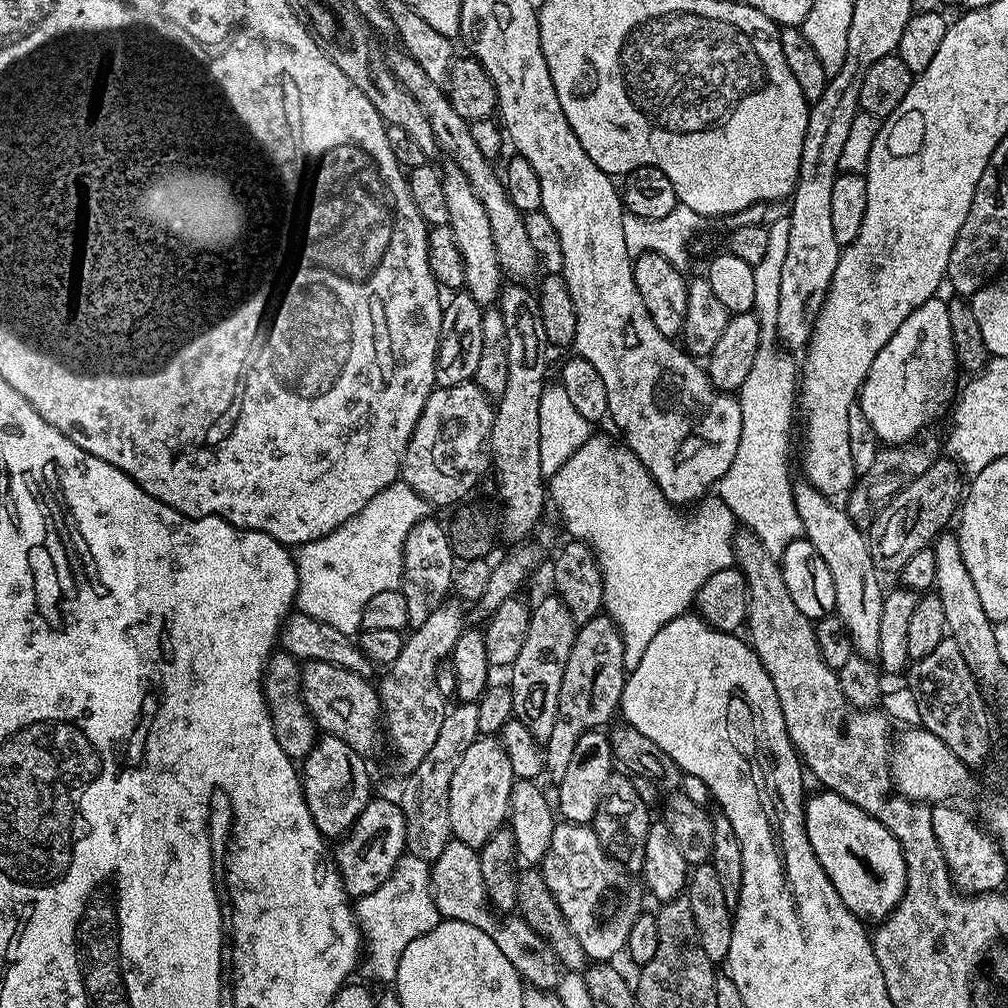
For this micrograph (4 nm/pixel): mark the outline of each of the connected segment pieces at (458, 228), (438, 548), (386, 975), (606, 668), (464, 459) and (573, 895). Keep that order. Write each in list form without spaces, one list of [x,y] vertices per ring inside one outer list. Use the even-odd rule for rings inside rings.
[[[463,175],[447,177],[444,186],[444,197],[448,207],[448,215],[452,226],[452,233],[456,244],[460,247],[460,253],[464,258],[464,288],[481,306],[488,306],[492,300],[501,295],[502,277],[500,275],[500,263],[494,250],[494,238],[490,232],[490,218],[486,216],[486,210],[480,197]]]
[[[425,518],[410,530],[404,543],[404,581],[402,591],[406,598],[408,615],[413,621],[424,620],[454,584],[454,557],[448,541],[448,533],[443,523]]]
[[[421,863],[420,876],[412,876],[412,870],[406,864],[397,865],[386,883],[371,894],[361,897],[356,904],[361,931],[366,932],[368,946],[373,956],[379,960],[382,976],[388,982],[395,981],[397,963],[406,946],[414,938],[428,933],[440,918],[431,890],[431,865]]]
[[[597,614],[583,621],[579,625],[576,641],[566,662],[554,730],[550,730],[546,737],[546,747],[543,749],[544,766],[547,775],[553,776],[553,781],[559,782],[564,777],[566,766],[570,766],[570,762],[578,755],[578,738],[599,729],[600,723],[612,711],[615,713],[619,709],[625,679],[623,638],[617,623],[607,614]]]
[[[474,382],[455,384],[437,387],[428,395],[422,414],[416,418],[416,428],[411,432],[412,437],[408,443],[408,449],[404,452],[403,483],[413,488],[418,495],[434,506],[436,504],[459,505],[465,499],[463,496],[479,482],[484,467],[488,468],[490,464],[486,449],[489,447],[489,436],[494,417],[493,401],[488,393],[483,392]]]
[[[571,822],[557,823],[548,852],[542,857],[542,864],[544,881],[548,883],[548,889],[554,894],[582,950],[586,953],[593,951],[592,940],[588,936],[608,935],[612,936],[612,952],[625,951],[630,926],[634,926],[642,911],[642,888],[637,877],[623,864],[613,860],[602,847],[595,827]]]

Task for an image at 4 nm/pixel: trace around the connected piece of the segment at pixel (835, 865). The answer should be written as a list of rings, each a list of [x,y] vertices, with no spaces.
[[[819,790],[807,797],[804,805],[804,829],[808,831],[808,841],[824,867],[828,881],[834,886],[838,898],[850,909],[861,922],[872,926],[879,925],[899,906],[907,888],[907,868],[903,860],[903,846],[899,839],[887,829],[882,822],[876,820],[866,810],[854,806],[837,792]]]

